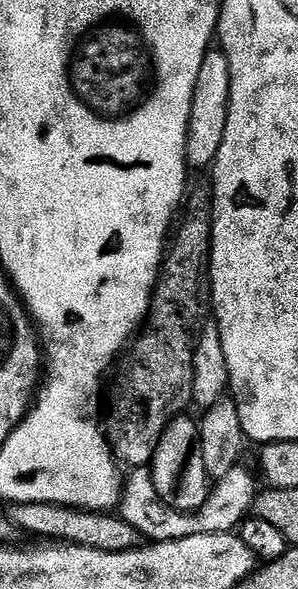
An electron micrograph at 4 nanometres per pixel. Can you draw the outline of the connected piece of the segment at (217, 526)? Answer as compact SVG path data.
M239 466L227 474L227 478L216 481L212 485L207 502L197 512L180 512L169 508L159 498L159 494L153 485L153 477L145 468L135 468L128 473L123 484L119 515L126 520L135 530L141 532L142 537L150 541L178 540L184 536L195 534L223 534L240 529L242 520L253 512L253 503L259 495L259 487L253 481L251 473L245 466Z

